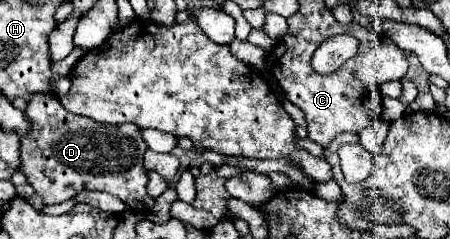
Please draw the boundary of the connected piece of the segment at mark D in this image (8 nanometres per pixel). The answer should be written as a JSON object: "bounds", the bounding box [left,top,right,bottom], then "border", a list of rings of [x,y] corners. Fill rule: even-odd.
{"bounds":[19,91,155,213],"border":[[[51,91],[49,95],[33,95],[25,115],[31,125],[31,135],[21,137],[19,171],[27,177],[27,183],[31,183],[45,205],[63,203],[81,191],[105,191],[119,197],[137,213],[153,207],[155,201],[145,191],[143,155],[147,143],[143,141],[139,127],[133,127],[133,123],[105,125],[73,115],[61,107]]]}

